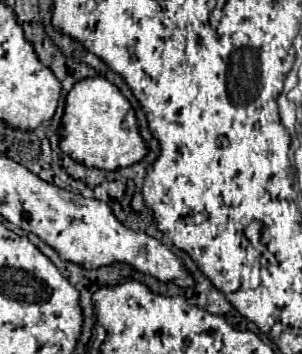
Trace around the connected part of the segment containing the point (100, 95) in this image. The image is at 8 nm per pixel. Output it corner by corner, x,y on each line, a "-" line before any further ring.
88,77
74,83
70,93
66,95
66,107
60,119
58,135
60,149
76,163
106,171
134,165
148,151
144,139
140,137
134,109
118,91
118,87
104,77

